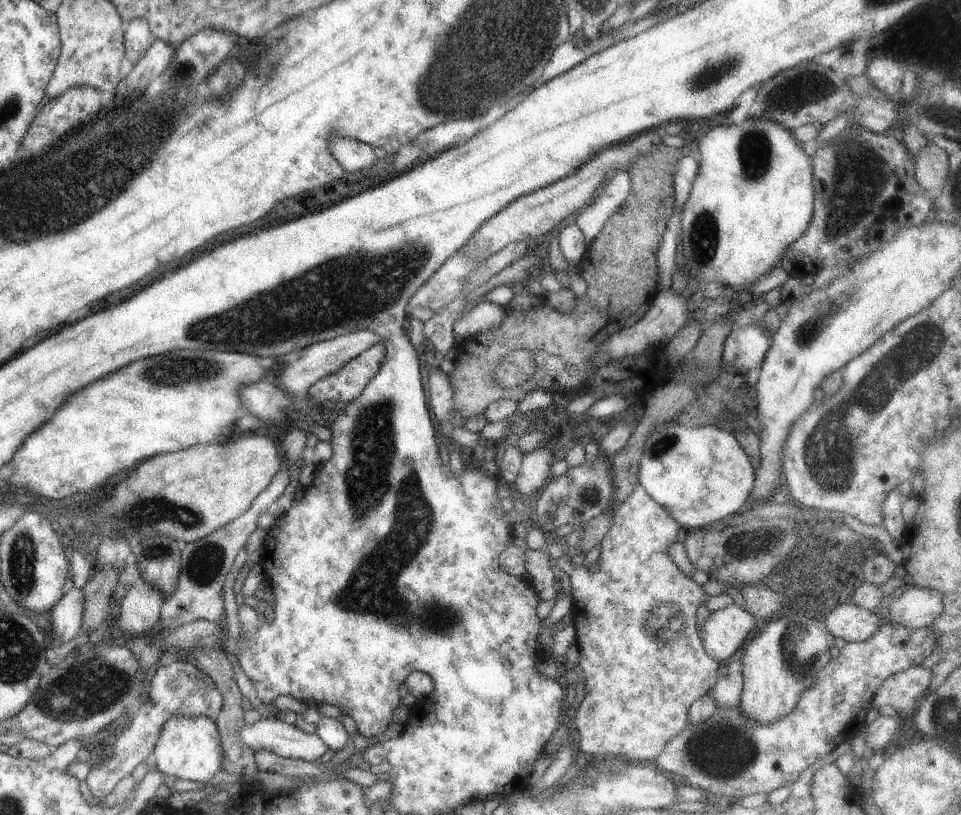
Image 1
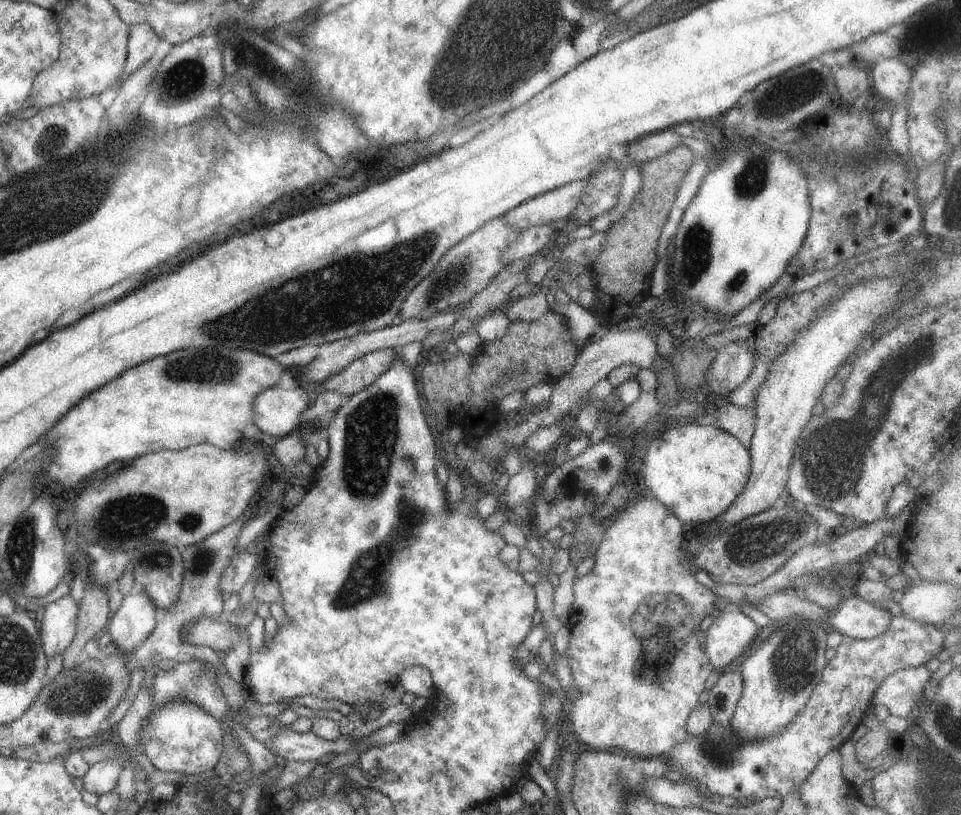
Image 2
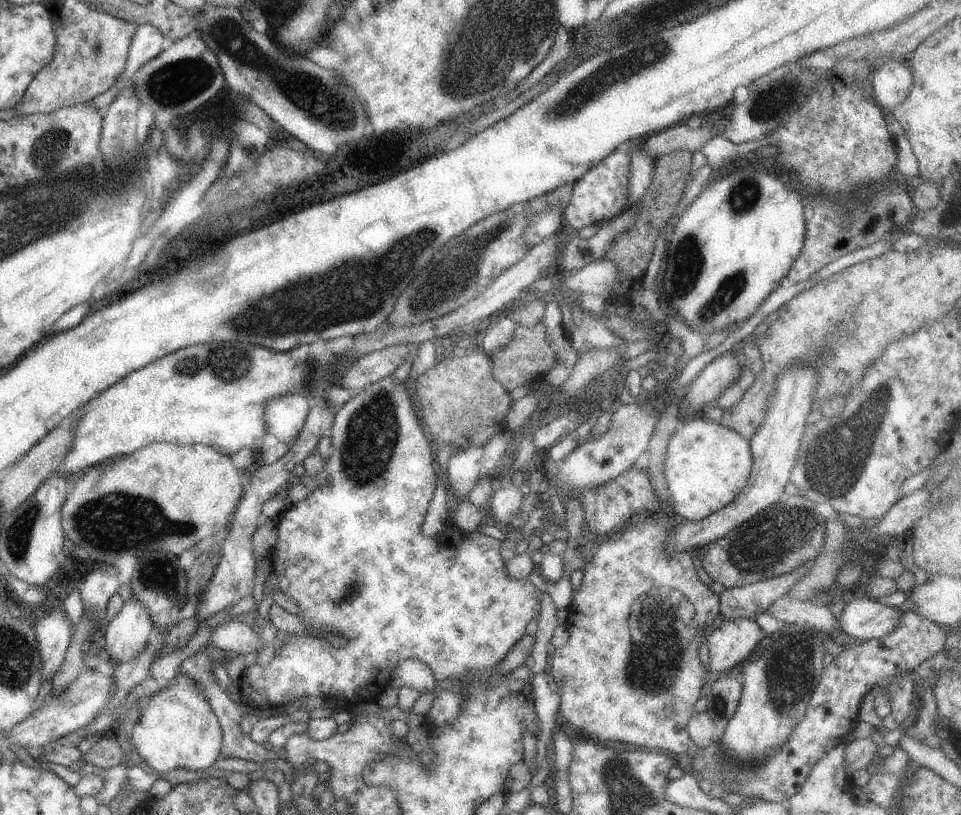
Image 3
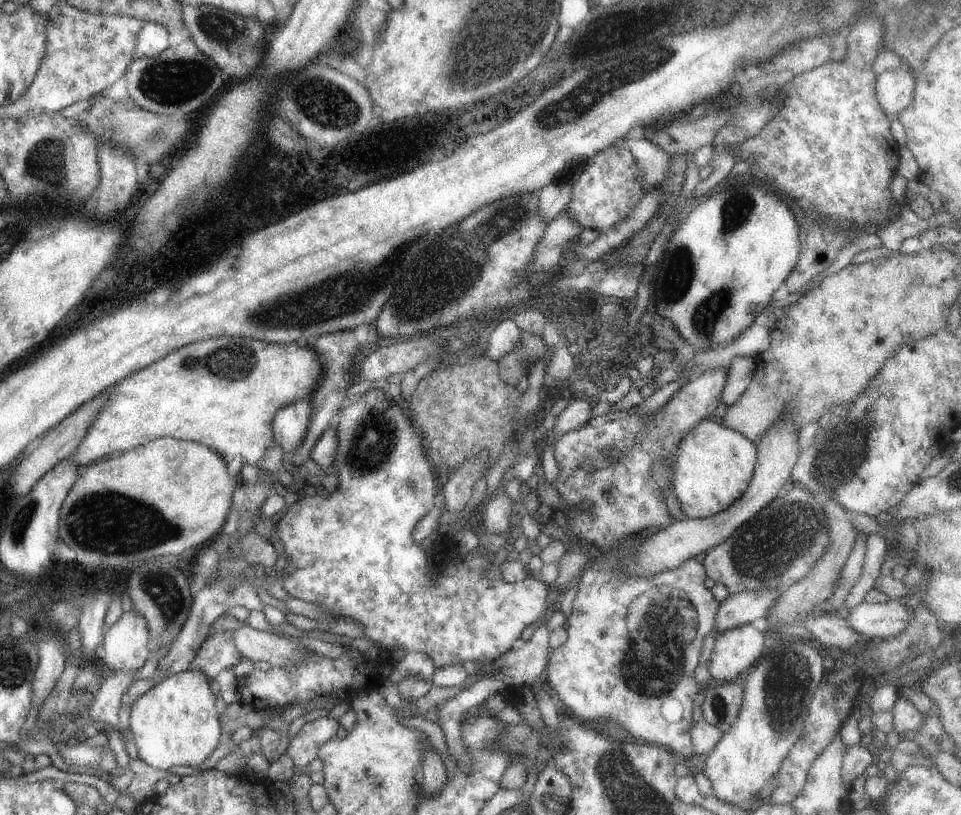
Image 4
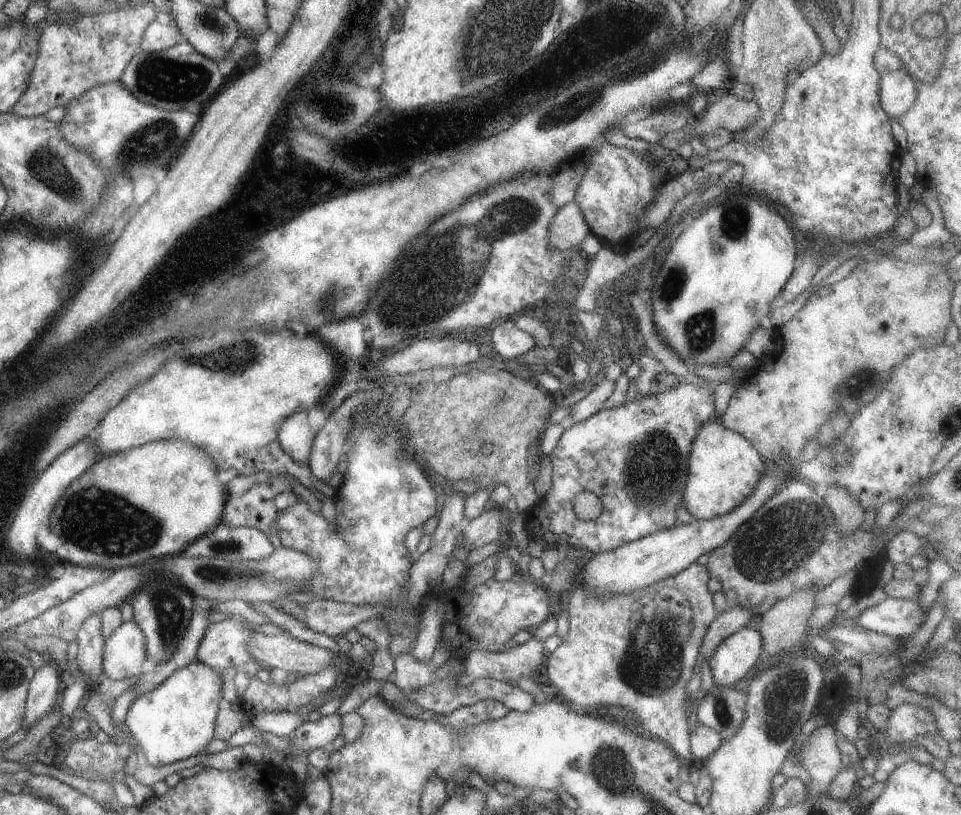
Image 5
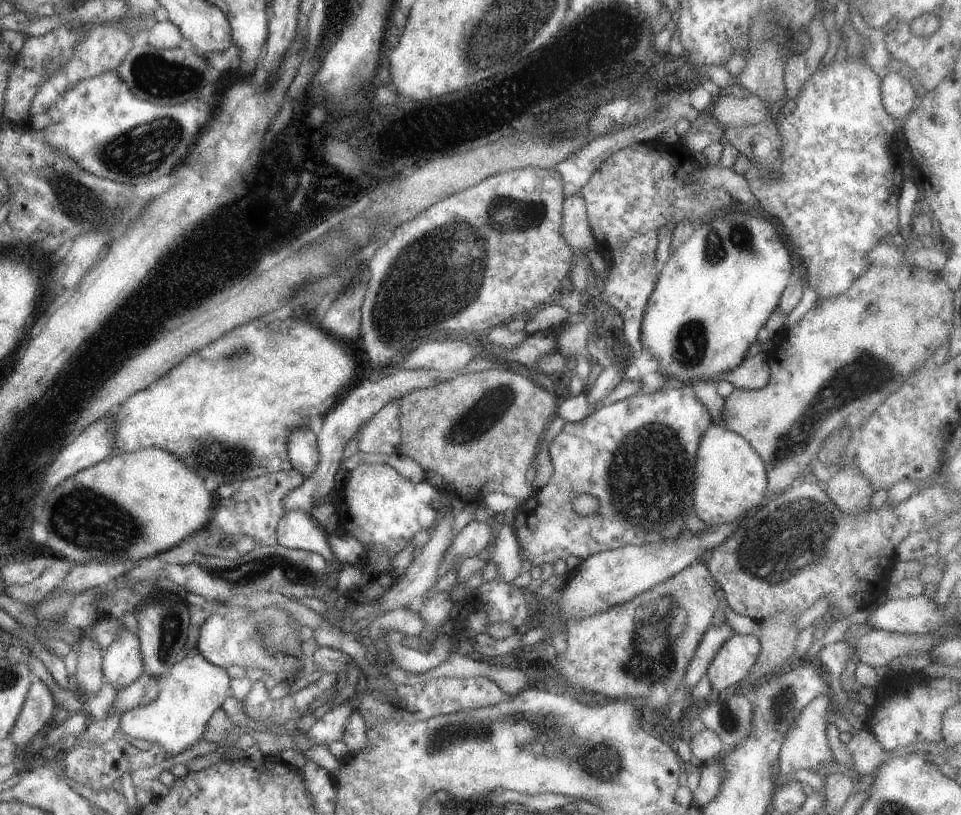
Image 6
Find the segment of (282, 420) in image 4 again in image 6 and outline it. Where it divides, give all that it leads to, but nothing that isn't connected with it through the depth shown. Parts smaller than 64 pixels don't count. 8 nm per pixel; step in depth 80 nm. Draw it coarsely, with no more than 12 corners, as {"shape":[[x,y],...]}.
{"shape":[[316,431],[287,435],[287,456],[300,478],[315,472]]}

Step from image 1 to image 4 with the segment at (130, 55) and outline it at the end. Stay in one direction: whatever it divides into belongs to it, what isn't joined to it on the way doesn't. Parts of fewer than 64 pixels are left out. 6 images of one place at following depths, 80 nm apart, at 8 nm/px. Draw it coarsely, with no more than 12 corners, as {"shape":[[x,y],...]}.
{"shape":[[145,22],[137,33],[132,60],[156,55],[188,36]]}

